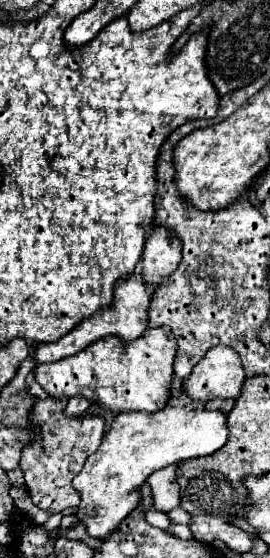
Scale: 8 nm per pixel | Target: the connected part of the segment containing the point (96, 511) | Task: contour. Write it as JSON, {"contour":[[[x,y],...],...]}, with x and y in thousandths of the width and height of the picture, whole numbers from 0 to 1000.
{"contour":[[[681,699],[637,703],[615,731],[600,731],[593,738],[563,738],[563,742],[556,738],[452,738],[452,742],[437,742],[422,749],[407,771],[385,778],[370,803],[319,824],[311,839],[267,860],[274,875],[289,875],[296,892],[304,892],[289,918],[281,918],[289,932],[319,943],[333,961],[393,964],[511,907],[519,889],[504,878],[541,864],[541,853],[556,853],[563,846],[578,846],[593,839],[652,832],[652,828],[793,814],[800,806],[815,806],[837,796],[837,789],[844,789],[844,763],[837,763],[830,738],[770,735],[763,720],[711,717],[704,710],[689,710]]]}

